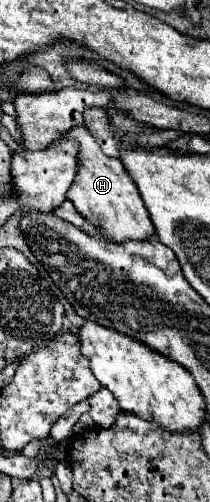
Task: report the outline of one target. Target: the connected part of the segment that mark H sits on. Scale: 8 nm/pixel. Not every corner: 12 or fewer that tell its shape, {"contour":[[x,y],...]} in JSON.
{"contour":[[85,125],[67,191],[107,239],[155,233],[123,163],[101,151]]}

